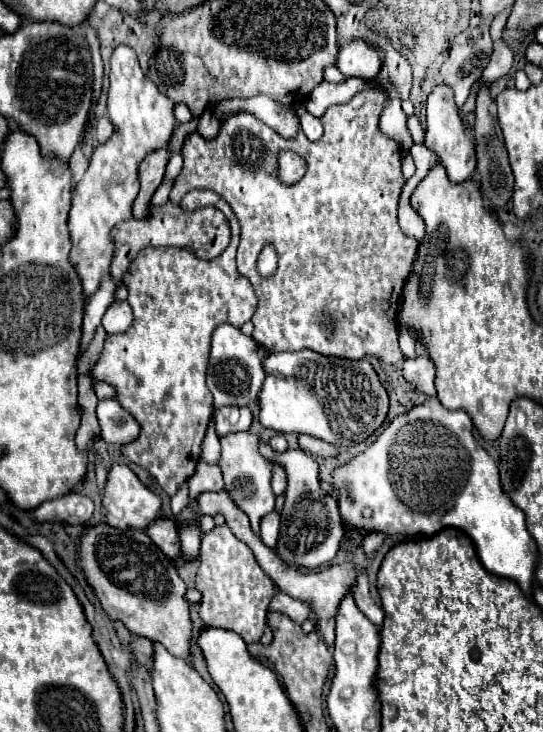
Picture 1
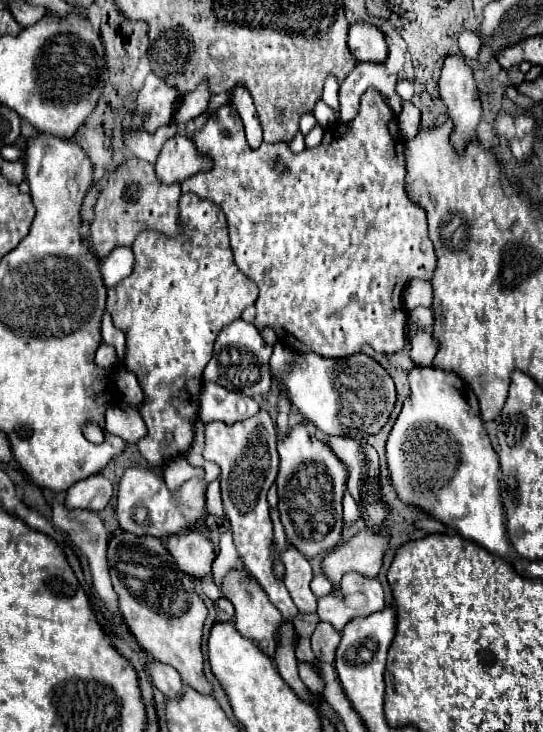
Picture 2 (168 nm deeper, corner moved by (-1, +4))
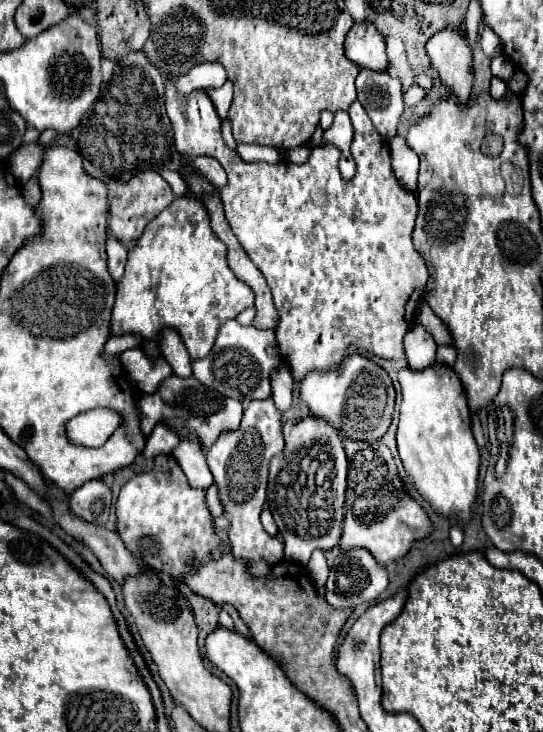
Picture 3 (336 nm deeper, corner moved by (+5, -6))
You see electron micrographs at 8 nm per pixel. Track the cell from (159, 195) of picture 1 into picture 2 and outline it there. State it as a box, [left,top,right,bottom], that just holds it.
[155,129,213,183]

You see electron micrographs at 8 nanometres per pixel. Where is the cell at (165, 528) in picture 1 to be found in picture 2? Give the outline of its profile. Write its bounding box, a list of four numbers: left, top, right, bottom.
[167,529,217,579]

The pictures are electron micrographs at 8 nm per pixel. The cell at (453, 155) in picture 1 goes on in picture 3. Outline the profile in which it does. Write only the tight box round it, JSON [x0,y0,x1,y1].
[427,29,473,103]

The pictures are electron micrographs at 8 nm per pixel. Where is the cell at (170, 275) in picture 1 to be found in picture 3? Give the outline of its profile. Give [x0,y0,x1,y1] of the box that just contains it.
[111,199,253,361]

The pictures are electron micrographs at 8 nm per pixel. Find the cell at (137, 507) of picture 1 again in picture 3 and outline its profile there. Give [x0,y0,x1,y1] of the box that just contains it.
[115,455,221,579]

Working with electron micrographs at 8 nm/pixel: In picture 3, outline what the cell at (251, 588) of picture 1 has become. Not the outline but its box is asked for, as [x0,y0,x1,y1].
[205,399,283,565]

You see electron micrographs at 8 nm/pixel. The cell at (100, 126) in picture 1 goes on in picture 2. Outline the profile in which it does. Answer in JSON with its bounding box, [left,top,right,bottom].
[123,123,175,163]

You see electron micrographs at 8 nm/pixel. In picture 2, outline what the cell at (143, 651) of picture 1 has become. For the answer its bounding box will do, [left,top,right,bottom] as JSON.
[149,657,183,699]

